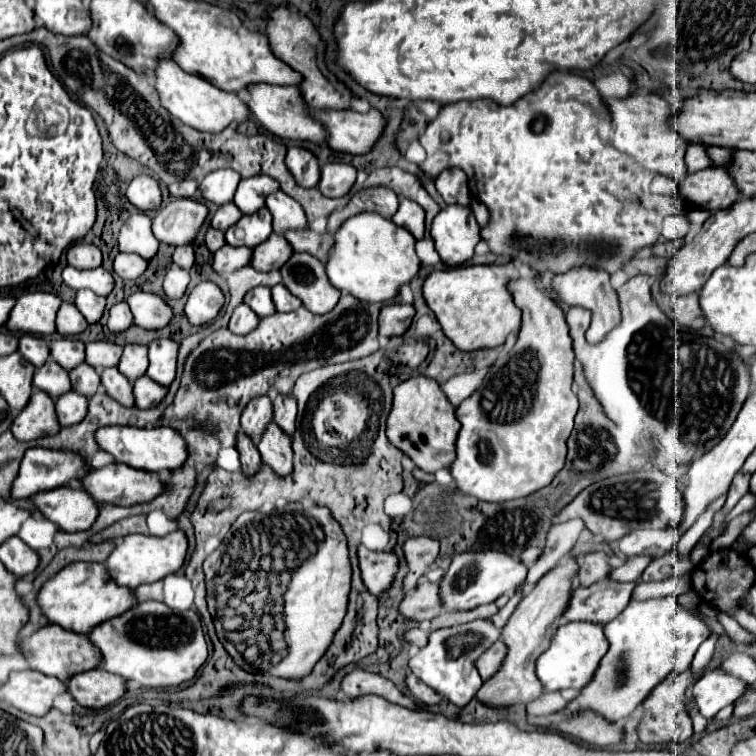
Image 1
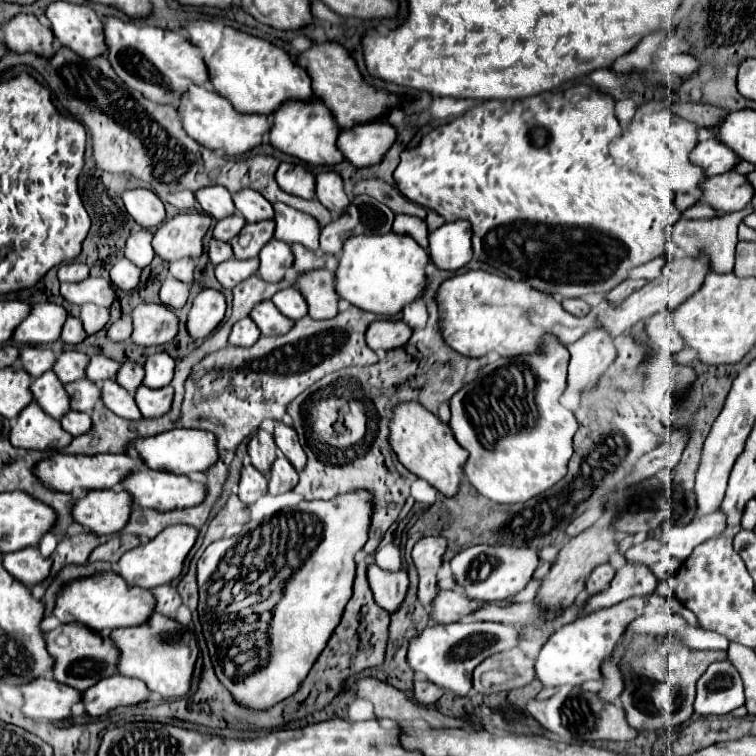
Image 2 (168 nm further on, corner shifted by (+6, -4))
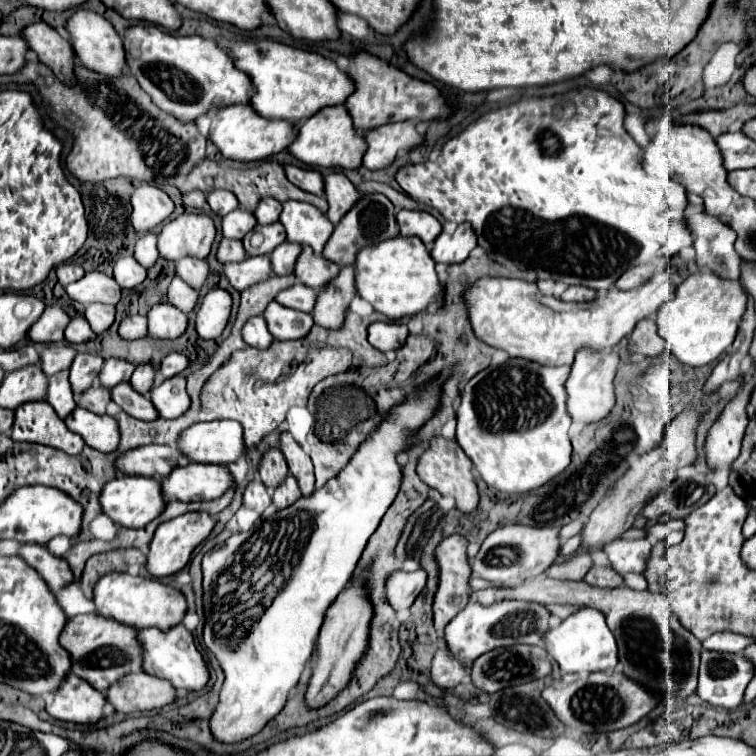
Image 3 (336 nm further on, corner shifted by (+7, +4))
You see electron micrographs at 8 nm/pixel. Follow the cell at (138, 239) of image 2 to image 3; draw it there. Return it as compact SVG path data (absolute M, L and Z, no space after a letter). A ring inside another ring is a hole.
M148 231L144 235L140 235L140 239L136 241L134 247L134 257L140 265L144 265L146 269L152 267L152 263L156 263L158 259L158 249L156 249L156 233Z

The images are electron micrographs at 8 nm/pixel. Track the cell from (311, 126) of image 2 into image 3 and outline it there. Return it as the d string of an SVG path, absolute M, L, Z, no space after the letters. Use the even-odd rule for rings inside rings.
M344 105L324 107L308 119L302 119L296 125L296 137L290 143L288 151L306 165L316 167L340 167L356 169L362 165L362 133L356 133L352 127L352 117L346 113Z

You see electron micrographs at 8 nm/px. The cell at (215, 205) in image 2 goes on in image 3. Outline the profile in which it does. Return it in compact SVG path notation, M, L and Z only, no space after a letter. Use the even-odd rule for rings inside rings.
M214 189L214 191L210 191L210 193L206 195L206 201L208 201L210 209L212 209L216 215L220 215L220 217L224 217L226 213L238 209L238 199L236 199L236 195L234 195L232 191L228 191L228 189Z

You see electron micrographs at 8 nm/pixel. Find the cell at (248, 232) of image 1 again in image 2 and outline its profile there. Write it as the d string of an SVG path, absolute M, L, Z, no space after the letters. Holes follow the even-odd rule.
M259 221L253 225L245 225L241 235L231 239L231 247L237 259L251 259L257 257L259 251L273 239L275 235L275 221Z

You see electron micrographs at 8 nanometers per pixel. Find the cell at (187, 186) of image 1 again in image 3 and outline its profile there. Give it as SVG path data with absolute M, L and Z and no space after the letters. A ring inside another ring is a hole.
M188 191L182 195L182 201L192 209L202 209L206 205L206 195L202 191Z

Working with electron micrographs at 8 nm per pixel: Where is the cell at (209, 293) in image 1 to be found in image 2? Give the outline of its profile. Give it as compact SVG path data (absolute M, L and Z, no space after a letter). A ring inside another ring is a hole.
M203 289L195 297L189 317L187 317L189 335L193 339L207 339L217 329L217 325L223 321L225 309L227 309L227 303L221 291Z

